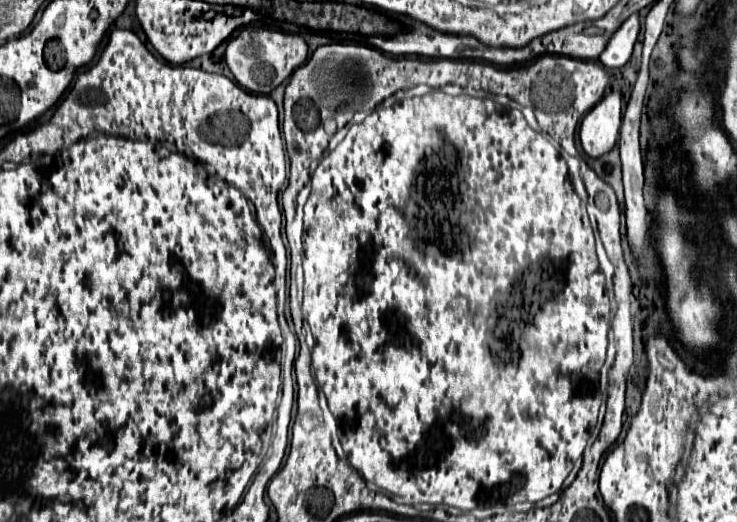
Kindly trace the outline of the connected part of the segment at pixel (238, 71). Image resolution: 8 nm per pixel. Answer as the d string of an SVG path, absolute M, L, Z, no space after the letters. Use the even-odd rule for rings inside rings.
M245 25L237 31L235 37L227 41L225 63L241 87L253 93L269 95L293 73L295 67L307 61L307 49L309 45L301 35L285 35L283 31L269 29L263 25Z

